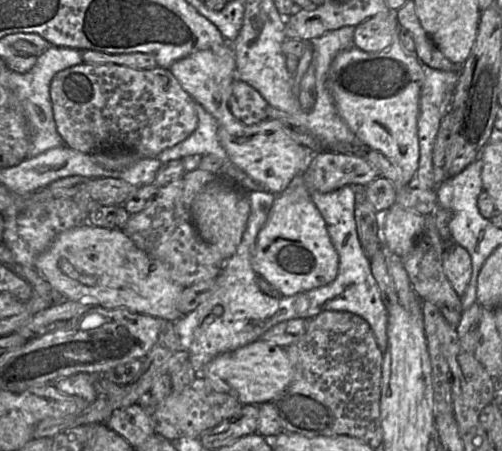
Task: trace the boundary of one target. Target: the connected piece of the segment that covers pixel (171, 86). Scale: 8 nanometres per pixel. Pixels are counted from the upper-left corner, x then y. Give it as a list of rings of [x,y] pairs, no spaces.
[[[83,62],[54,76],[50,85],[50,98],[57,131],[65,146],[87,154],[124,148],[133,151],[140,158],[157,158],[163,150],[188,138],[198,124],[194,99],[169,70],[160,66],[148,70],[135,70],[123,65]]]

